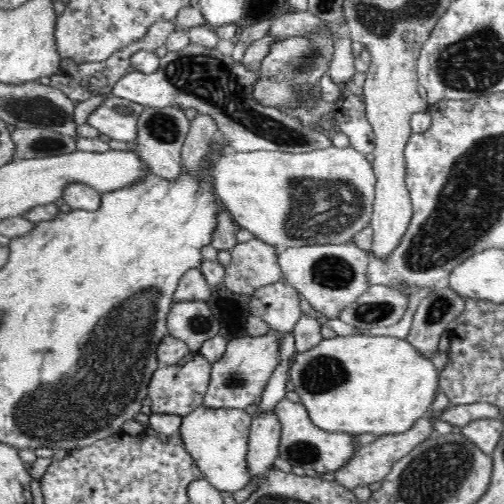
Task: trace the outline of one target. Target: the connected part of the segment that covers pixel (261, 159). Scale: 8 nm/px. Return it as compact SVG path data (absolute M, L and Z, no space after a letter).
M352 145L345 148L332 147L331 150L324 148L324 150L312 150L306 153L283 153L280 151L254 151L254 152L231 152L226 151L220 154L213 162L213 188L218 202L228 213L234 222L240 228L246 228L252 234L273 247L300 247L300 246L314 246L323 244L344 244L352 241L354 235L360 232L366 225L370 223L370 216L372 214L375 198L375 182L374 169L366 159L365 154L358 152Z

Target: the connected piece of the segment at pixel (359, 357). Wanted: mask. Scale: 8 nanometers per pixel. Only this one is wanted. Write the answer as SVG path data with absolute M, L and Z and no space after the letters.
M347 335L328 340L292 358L290 384L296 386L296 394L304 400L304 411L310 421L322 430L333 433L398 434L406 431L418 418L431 417L433 398L438 392L439 372L436 359L428 359L416 352L405 340L394 336Z

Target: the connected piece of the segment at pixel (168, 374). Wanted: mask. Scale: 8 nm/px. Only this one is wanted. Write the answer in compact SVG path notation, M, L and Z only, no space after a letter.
M196 354L190 362L178 365L160 365L148 382L148 395L152 401L151 413L182 416L194 408L203 406L204 396L208 392L208 380L211 379L212 362Z

